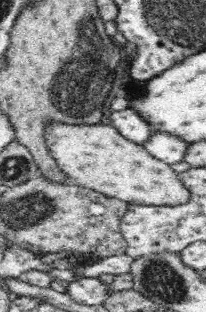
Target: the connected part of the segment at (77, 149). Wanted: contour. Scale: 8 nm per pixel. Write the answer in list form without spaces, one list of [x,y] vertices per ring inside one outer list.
[[[108,122],[107,125],[49,123],[45,144],[67,181],[71,179],[75,185],[108,198],[117,198],[128,204],[174,206],[185,203],[189,197],[186,187],[169,165],[149,156],[143,145],[125,140]]]

